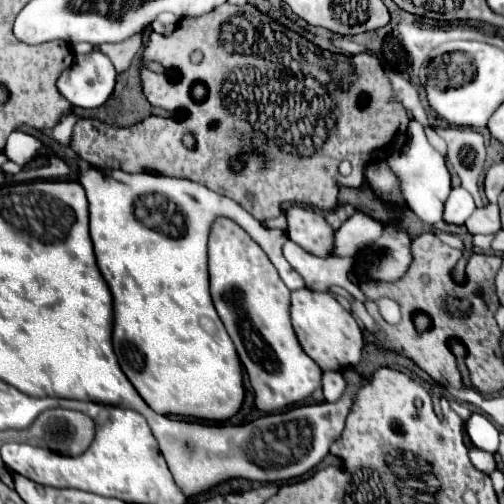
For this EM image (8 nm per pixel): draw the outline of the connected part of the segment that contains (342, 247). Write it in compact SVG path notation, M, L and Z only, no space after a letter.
M355 209L355 213L335 231L333 253L335 257L353 257L361 247L377 241L385 225L371 215Z

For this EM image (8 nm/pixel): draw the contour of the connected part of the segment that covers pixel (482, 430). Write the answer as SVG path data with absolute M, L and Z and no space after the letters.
M473 413L467 421L467 433L469 439L475 447L489 451L489 453L497 453L499 449L499 431L497 427L483 415Z

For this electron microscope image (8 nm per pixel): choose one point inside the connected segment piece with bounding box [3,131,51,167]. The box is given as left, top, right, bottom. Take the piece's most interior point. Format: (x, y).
(20, 147)

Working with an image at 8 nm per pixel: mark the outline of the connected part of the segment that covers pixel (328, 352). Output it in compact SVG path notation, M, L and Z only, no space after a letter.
M305 287L299 291L293 291L291 321L303 351L323 371L339 371L345 367L353 367L361 359L361 351L363 351L361 329L355 317L349 311L345 311L329 293L315 293L315 291L307 291Z

